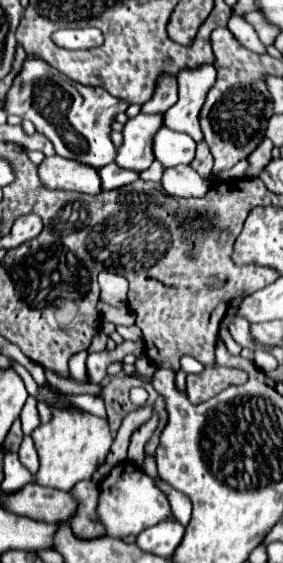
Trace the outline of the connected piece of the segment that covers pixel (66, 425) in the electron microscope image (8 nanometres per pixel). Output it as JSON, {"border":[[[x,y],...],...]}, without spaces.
{"border":[[[51,408],[53,418],[47,424],[41,424],[33,434],[33,442],[39,454],[39,470],[35,474],[35,482],[47,488],[59,488],[63,492],[71,492],[73,486],[81,480],[91,480],[93,472],[105,462],[105,456],[111,448],[111,432],[107,420],[87,414],[87,412],[65,412]]]}

